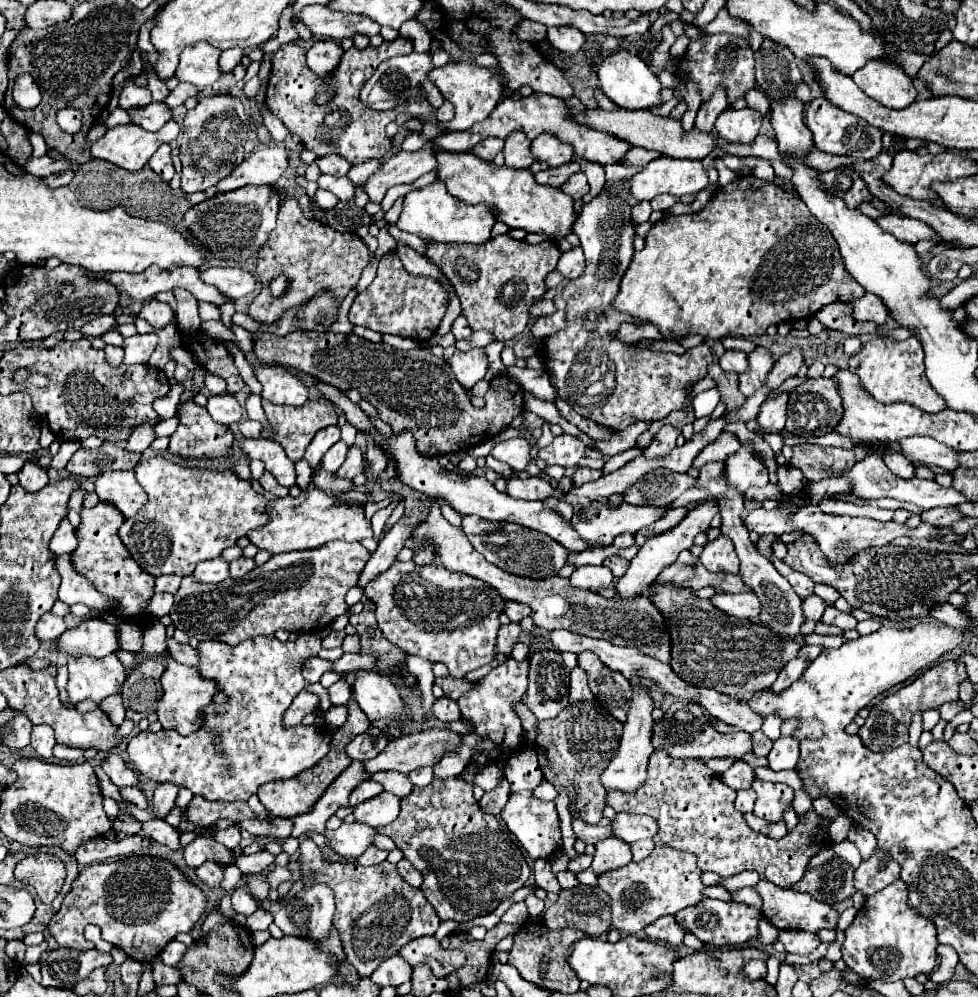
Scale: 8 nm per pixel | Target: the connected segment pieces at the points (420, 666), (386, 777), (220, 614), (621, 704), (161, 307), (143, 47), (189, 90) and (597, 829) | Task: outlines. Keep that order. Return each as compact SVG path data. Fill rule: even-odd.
M406 653L406 669L418 679L418 687L420 687L420 693L424 697L424 709L430 711L434 701L436 701L436 697L432 695L432 685L434 685L432 663L426 661L426 659L420 659L420 657L414 657L414 655Z
M382 771L382 773L372 775L372 779L378 781L384 787L384 791L390 791L398 797L406 797L412 791L412 783L408 775L402 775L398 771Z
M330 541L320 549L272 555L270 561L240 579L230 577L222 583L202 583L194 577L184 577L178 593L174 595L170 617L178 629L188 631L188 637L196 637L198 641L224 641L228 645L238 645L240 641L254 635L274 635L278 629L296 633L318 633L336 617L346 613L348 605L344 601L344 595L350 587L356 585L354 579L360 577L368 559L370 553L360 543Z
M582 651L578 655L578 665L588 673L590 689L600 705L608 709L612 717L624 723L632 697L630 681L622 673L608 669L592 651Z
M150 299L150 301L146 301L146 303L142 305L138 317L146 319L146 321L148 321L152 327L156 327L156 329L162 329L164 325L168 325L168 321L174 319L174 311L172 311L166 303L160 303L160 301L156 301L156 299Z
M156 16L146 21L140 28L138 43L136 44L136 49L140 52L153 53L156 51L152 43L150 42L150 29L154 27L155 23Z
M180 83L180 85L164 99L164 103L166 103L170 109L174 109L174 107L178 107L178 105L184 105L184 101L186 101L188 97L198 97L200 91L202 91L202 89L196 89L194 85Z
M572 817L572 829L576 837L580 837L584 843L596 843L610 837L612 829L608 829L608 825L610 825L610 819L602 819L598 825L588 825L578 817Z

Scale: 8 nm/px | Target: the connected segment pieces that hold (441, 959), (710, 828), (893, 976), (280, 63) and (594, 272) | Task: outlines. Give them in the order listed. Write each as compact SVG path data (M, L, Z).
M420 937L416 941L410 941L400 949L400 955L410 961L412 967L428 963L436 977L448 977L460 965L464 965L464 953L442 949L436 937Z
M654 751L644 785L632 793L610 789L606 805L610 805L616 813L624 811L654 817L662 843L696 855L700 871L714 871L720 877L756 871L758 875L766 875L768 881L782 889L796 885L804 877L808 861L820 851L820 839L828 839L824 833L828 833L832 819L824 819L810 809L800 817L798 825L784 835L784 839L776 841L752 831L742 813L736 811L734 799L736 791L724 785L720 775L706 767L704 759L674 759L664 751Z
M898 879L886 889L866 897L852 925L846 929L846 941L842 945L844 963L856 971L862 979L898 981L914 977L918 973L930 975L936 967L936 929L934 923L916 913L908 903L908 885Z
M398 37L396 41L382 43L380 47L368 45L366 49L348 49L342 55L342 61L336 69L336 75L332 77L332 85L336 87L336 97L328 105L314 105L312 97L316 95L316 89L320 89L320 81L316 81L316 75L306 65L306 53L300 45L288 43L282 45L272 55L272 75L266 87L266 105L272 109L272 113L288 127L290 133L300 135L306 143L306 149L314 151L316 155L328 155L336 153L348 159L348 163L364 163L368 159L382 159L392 151L392 139L386 135L386 125L396 119L396 109L378 113L374 109L368 109L360 101L360 87L372 77L376 67L396 55L408 55L414 51L414 45L406 37Z
M600 193L590 203L582 207L582 213L578 215L574 227L572 227L582 243L586 257L586 271L578 277L566 283L562 297L566 299L566 317L568 317L568 329L546 337L542 357L548 359L546 365L556 375L556 387L560 391L560 397L568 401L568 405L580 413L586 419L596 421L598 425L604 425L612 431L622 431L628 425L636 421L656 421L664 419L670 411L680 409L686 397L686 383L696 383L708 375L708 365L714 361L712 349L702 343L698 347L688 349L682 357L674 353L664 351L652 351L652 349L636 349L632 343L624 343L616 337L616 331L622 323L634 323L644 325L644 321L634 319L632 315L620 313L612 307L614 297L620 289L620 279L624 277L632 255L634 255L634 223L632 223L632 207L626 199L614 195L614 193Z

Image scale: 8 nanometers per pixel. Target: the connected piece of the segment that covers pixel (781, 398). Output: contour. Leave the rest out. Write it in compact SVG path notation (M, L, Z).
M784 391L784 393L778 393L776 397L770 397L764 401L758 423L760 423L760 427L764 427L766 433L782 433L784 423L786 423L788 395L790 395L790 391Z

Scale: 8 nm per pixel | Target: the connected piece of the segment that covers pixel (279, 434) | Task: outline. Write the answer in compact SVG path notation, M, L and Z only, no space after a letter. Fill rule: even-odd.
M264 399L262 401L262 407L264 407L264 413L266 413L268 425L270 425L270 427L264 427L262 429L262 437L280 443L282 449L286 451L286 455L294 463L304 457L306 445L314 439L314 435L320 429L338 423L338 413L336 413L334 405L328 403L328 401L306 401L304 407L288 407L288 405L276 405L276 403L270 403L270 401Z

